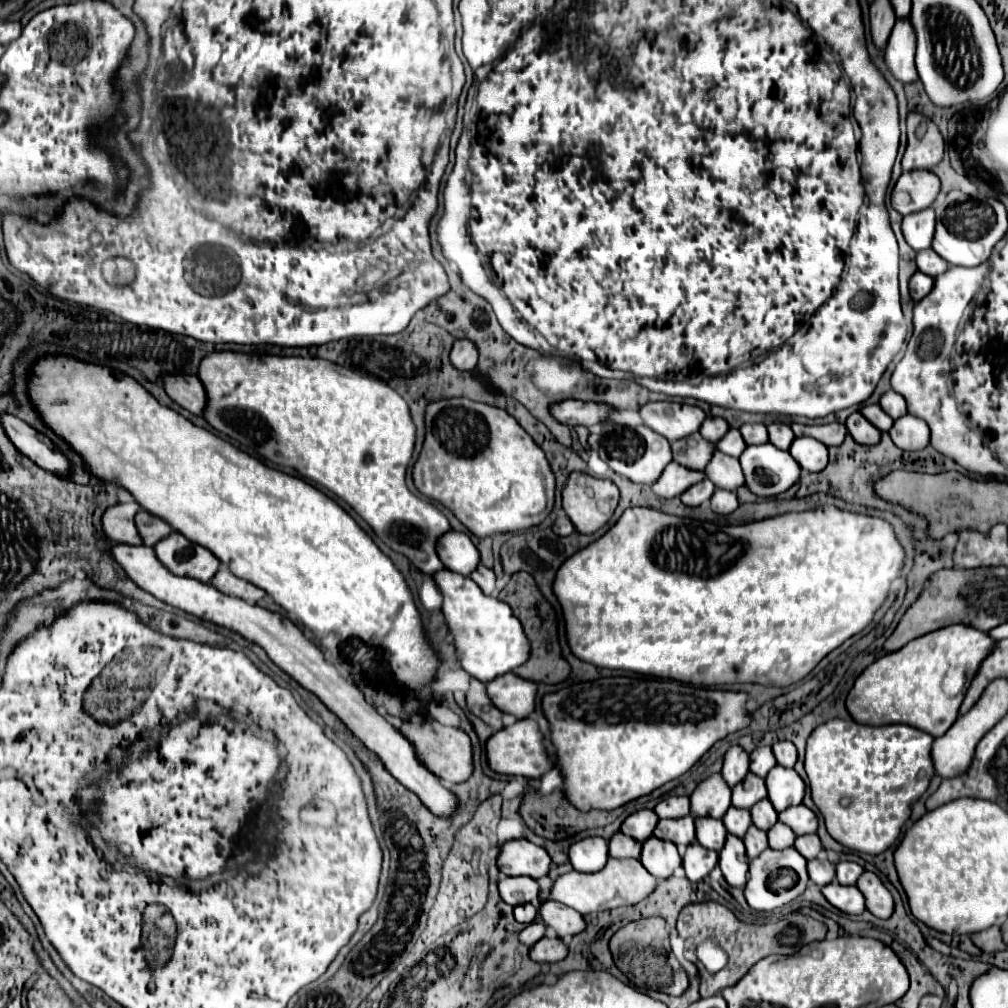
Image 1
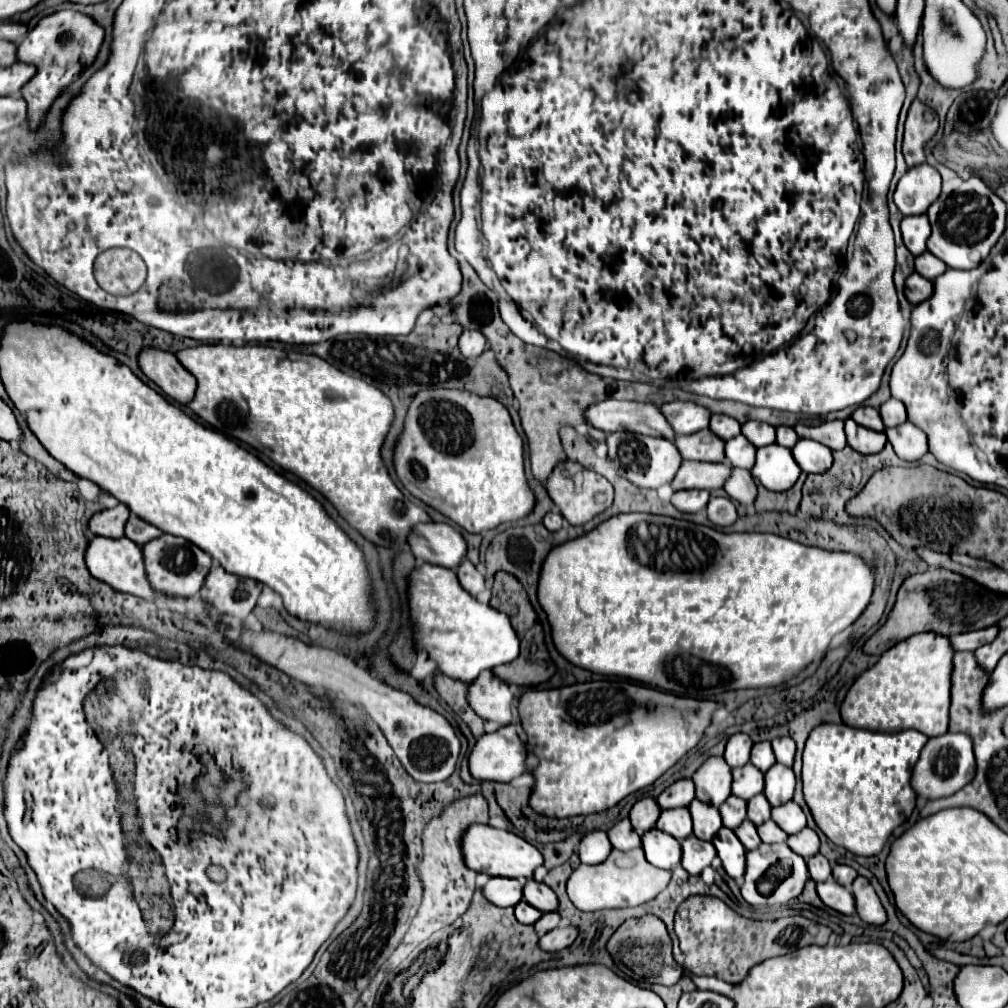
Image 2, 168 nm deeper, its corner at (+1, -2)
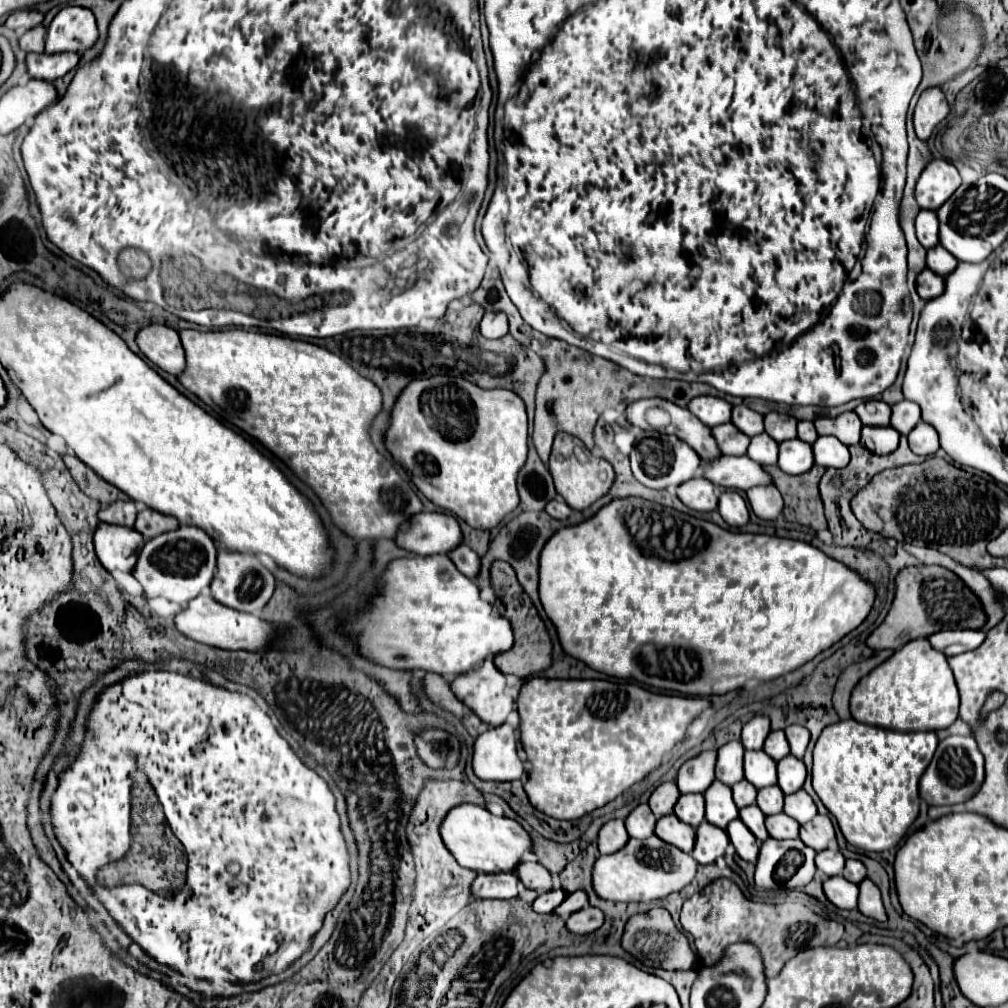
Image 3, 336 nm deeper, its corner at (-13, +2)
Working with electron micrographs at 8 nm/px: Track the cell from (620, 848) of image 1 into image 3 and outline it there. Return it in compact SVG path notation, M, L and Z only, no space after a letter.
M646 803L638 805L626 817L626 831L630 837L636 837L636 839L646 839L654 835L654 825L656 825L656 817L654 813L650 813L650 807Z

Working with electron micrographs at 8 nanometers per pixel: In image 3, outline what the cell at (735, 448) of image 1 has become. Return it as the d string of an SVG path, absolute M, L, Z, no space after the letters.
M760 433L752 437L752 443L746 455L760 465L776 465L778 463L778 443L768 433Z

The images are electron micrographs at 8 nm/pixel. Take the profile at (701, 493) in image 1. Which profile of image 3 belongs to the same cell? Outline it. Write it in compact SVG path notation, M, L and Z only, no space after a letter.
M694 477L692 481L682 483L676 493L678 493L678 499L694 511L708 513L708 511L714 511L718 505L714 485L704 477Z

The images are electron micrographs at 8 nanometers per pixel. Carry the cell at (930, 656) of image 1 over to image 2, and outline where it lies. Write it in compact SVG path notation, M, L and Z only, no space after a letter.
M920 633L912 635L892 649L880 661L864 671L848 689L840 713L850 727L870 731L902 731L916 729L926 737L938 737L948 731L950 723L950 689L952 689L952 657L954 649L948 635Z

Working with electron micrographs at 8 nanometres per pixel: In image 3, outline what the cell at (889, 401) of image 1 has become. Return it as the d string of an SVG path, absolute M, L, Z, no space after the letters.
M900 401L892 407L892 419L890 425L900 433L908 435L916 425L920 423L920 407L912 401Z

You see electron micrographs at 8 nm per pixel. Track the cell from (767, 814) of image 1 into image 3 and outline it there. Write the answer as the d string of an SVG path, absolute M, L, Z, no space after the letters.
M770 785L766 789L760 789L756 805L762 809L764 815L782 813L782 805L784 805L784 793L782 793L782 789L778 789L778 785Z

